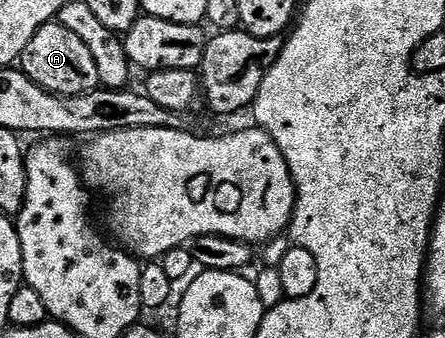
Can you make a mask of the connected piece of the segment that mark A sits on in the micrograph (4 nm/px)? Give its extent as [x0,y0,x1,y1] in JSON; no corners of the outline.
[19,21,101,96]

